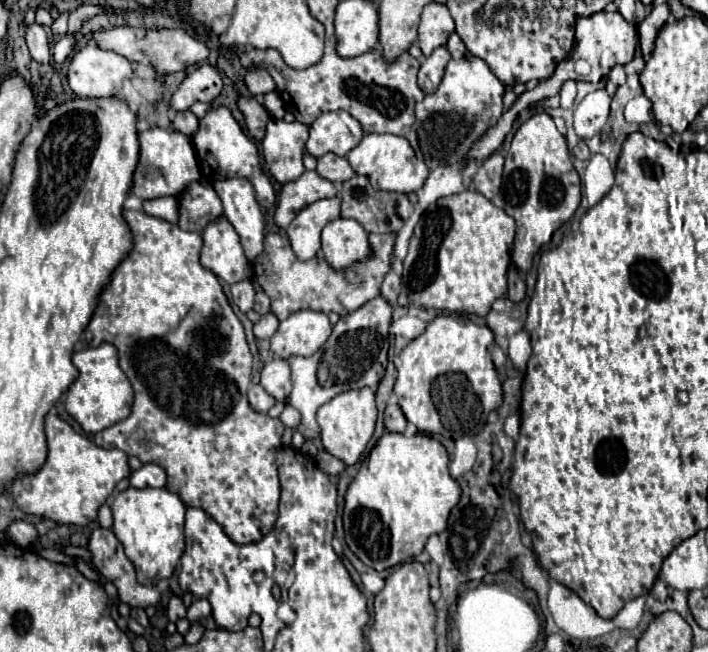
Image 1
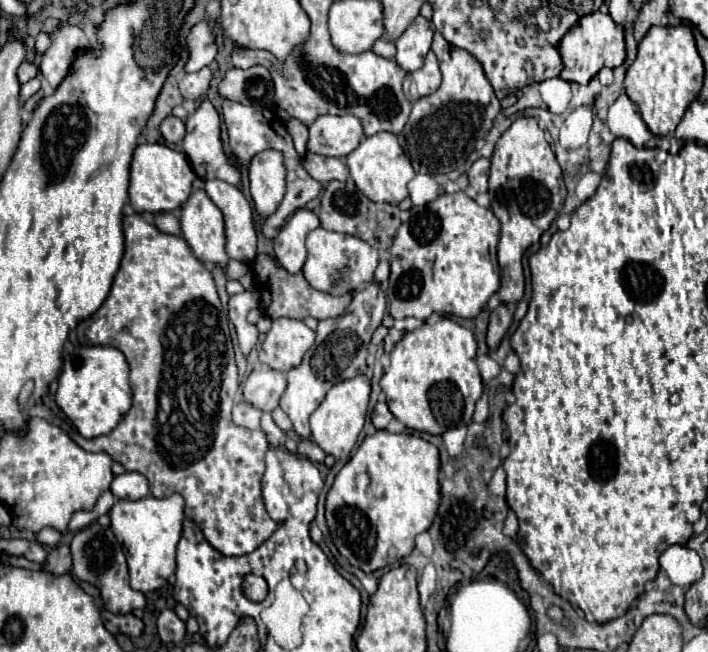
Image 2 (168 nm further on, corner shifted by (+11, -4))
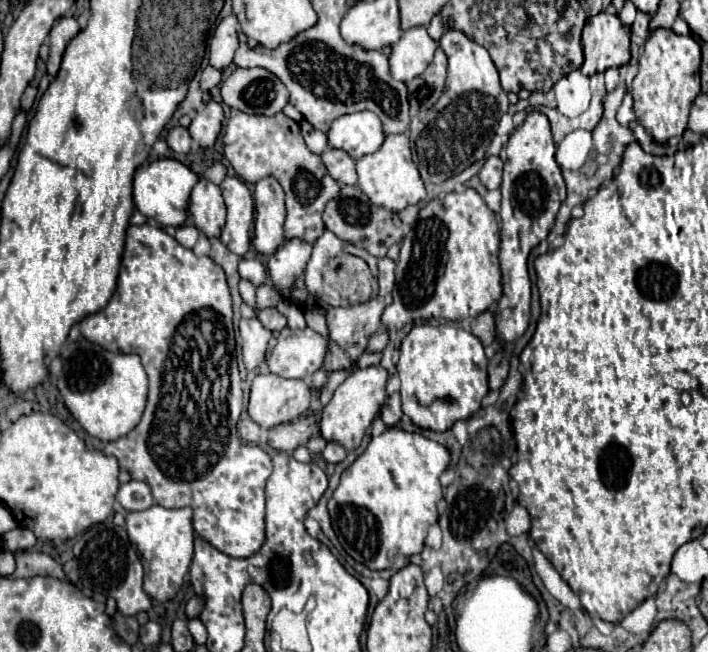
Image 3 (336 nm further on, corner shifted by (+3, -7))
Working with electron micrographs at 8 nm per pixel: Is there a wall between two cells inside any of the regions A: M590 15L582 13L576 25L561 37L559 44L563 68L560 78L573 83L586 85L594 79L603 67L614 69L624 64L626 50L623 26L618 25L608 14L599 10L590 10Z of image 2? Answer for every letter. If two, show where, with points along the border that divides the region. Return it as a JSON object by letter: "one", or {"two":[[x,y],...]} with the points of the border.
{"A":"one"}

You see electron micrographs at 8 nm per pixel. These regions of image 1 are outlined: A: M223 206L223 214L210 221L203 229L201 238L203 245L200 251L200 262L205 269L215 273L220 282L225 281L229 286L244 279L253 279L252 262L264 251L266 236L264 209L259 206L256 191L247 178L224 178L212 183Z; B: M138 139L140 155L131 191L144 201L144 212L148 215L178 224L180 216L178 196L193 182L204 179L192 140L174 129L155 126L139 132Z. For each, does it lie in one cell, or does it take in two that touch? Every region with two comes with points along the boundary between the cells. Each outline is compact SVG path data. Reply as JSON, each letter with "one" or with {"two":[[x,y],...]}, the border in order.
{"A":{"two":[[223,213],[238,235],[244,255],[252,261]]},"B":{"two":[[177,198],[165,195],[144,201]]}}

